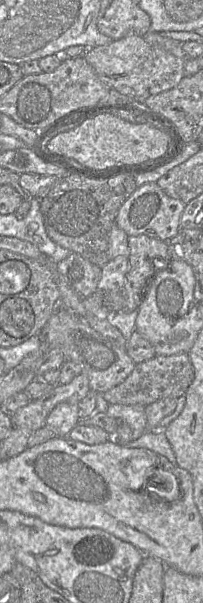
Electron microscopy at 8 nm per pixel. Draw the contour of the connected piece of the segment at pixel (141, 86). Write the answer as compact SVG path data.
M127 36L107 45L88 48L84 57L99 79L110 89L115 89L140 103L152 95L176 87L185 77L186 59L177 57L161 47L154 47L140 36Z

